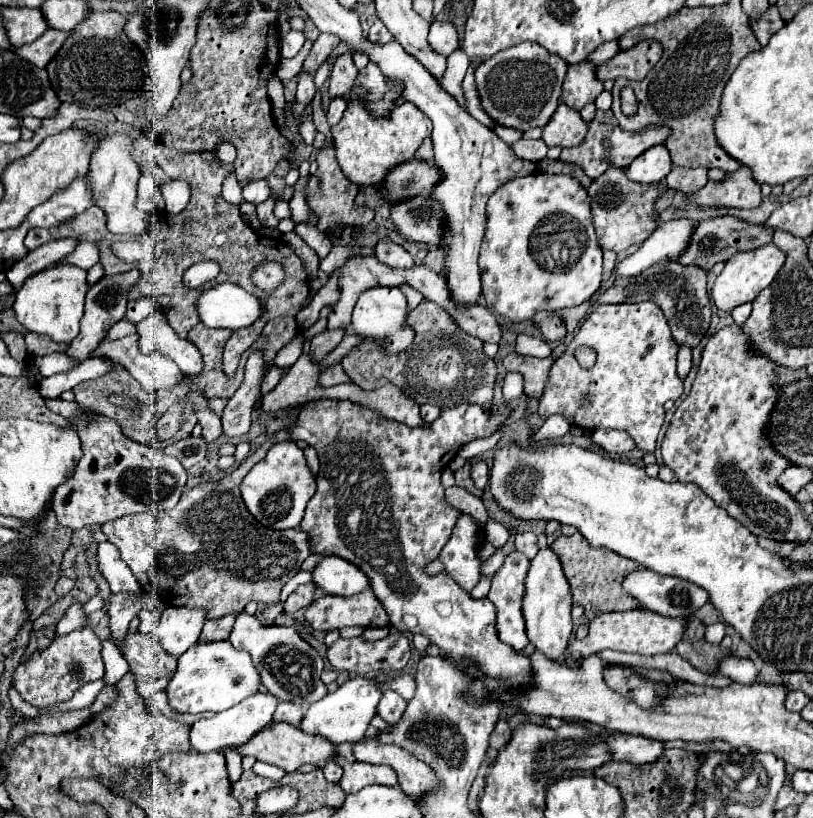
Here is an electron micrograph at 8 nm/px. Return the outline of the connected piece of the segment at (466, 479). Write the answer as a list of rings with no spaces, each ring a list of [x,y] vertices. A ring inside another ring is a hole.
[[[469,461],[459,469],[459,471],[455,471],[455,481],[457,481],[457,485],[459,487],[463,487],[463,489],[467,489],[469,493],[473,493],[473,495],[477,495],[477,497],[481,497],[483,495],[483,491],[481,489],[477,489],[475,485],[473,485],[473,481],[471,481],[471,473],[469,473]]]

